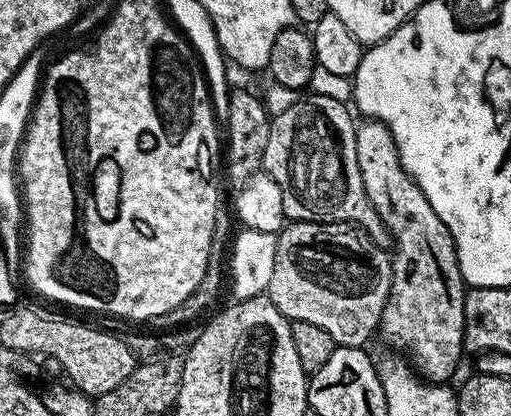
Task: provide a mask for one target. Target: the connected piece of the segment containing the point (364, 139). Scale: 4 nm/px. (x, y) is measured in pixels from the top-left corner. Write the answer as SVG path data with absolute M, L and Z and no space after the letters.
M361 120L356 123L356 128L355 156L359 156L359 172L363 172L363 188L367 188L367 200L375 204L375 212L379 212L393 238L393 275L391 292L387 296L387 304L381 317L383 334L385 330L387 341L409 350L408 357L422 379L434 384L448 383L448 378L456 372L457 365L461 362L461 354L465 350L463 304L467 293L453 237L443 220L437 218L435 208L431 208L431 200L423 196L419 184L415 184L415 180L403 168L399 160L399 148L395 148L395 136L391 136L387 124L376 120Z

